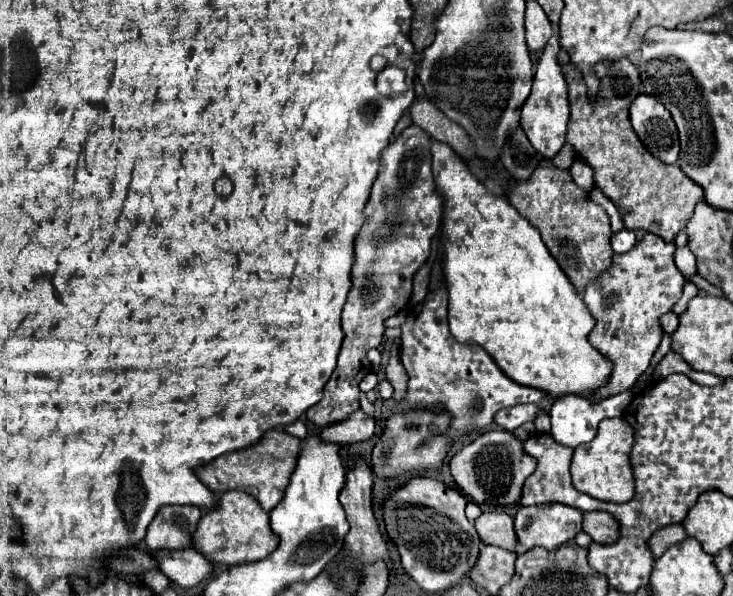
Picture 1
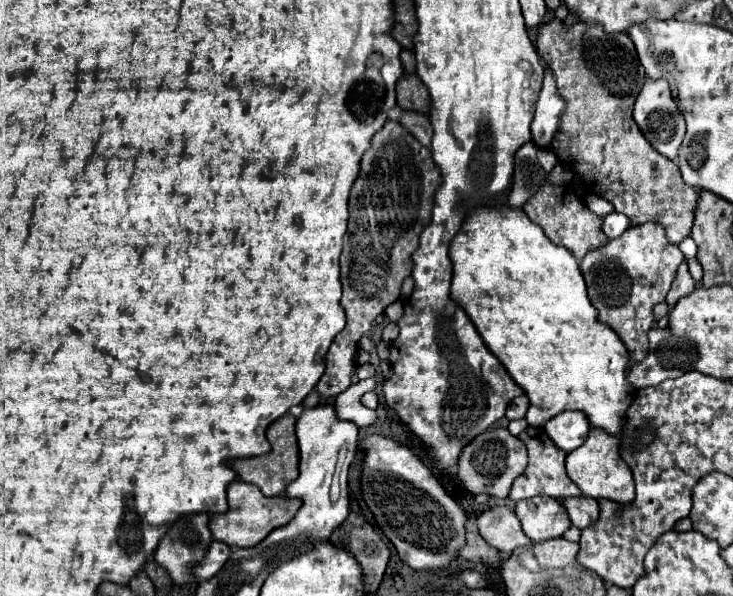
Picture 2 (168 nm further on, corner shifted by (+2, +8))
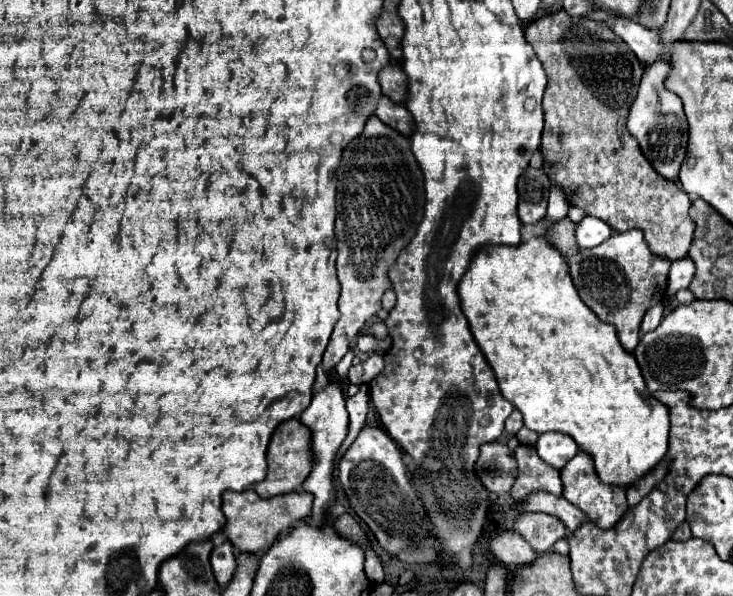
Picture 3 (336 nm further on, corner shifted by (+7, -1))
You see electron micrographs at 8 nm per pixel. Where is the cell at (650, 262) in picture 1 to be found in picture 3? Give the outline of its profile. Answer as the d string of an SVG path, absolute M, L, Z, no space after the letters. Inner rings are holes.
M639 229L613 233L605 243L593 249L581 249L567 259L569 275L583 303L605 323L617 327L621 345L631 353L639 343L639 325L645 311L665 299L669 261L655 257Z

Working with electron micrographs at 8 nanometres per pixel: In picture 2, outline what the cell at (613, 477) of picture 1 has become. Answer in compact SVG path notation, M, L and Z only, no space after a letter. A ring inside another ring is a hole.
M590 428L586 442L566 456L566 472L584 496L608 498L620 504L630 504L634 500L634 476L630 466L620 458L620 440L606 436L606 432L598 432L598 428Z

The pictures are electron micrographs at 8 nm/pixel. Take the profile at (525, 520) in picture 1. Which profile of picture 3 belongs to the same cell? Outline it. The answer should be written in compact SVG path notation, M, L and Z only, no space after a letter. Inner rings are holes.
M523 513L513 527L539 555L567 535L565 525L547 513Z

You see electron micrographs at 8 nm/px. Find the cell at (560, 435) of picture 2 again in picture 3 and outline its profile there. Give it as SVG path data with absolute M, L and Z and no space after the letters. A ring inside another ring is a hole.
M545 433L545 435L539 435L539 439L535 443L535 449L537 449L537 455L547 465L551 465L553 469L561 469L579 451L577 443L571 441L571 437L567 437L563 433Z

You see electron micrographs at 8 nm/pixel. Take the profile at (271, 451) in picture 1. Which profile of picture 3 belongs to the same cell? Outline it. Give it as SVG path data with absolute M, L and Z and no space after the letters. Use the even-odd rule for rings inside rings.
M297 417L281 423L275 429L271 443L269 443L269 449L267 449L267 463L269 463L269 473L267 473L265 481L261 481L253 487L265 499L299 489L301 483L305 481L305 477L311 473L313 451L309 449L309 429L305 429L305 425L301 425Z

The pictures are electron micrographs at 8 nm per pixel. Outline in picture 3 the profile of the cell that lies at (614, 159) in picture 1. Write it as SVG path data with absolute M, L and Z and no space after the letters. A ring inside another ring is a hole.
M565 9L531 21L525 27L525 37L533 45L549 79L543 97L545 129L541 137L541 153L543 159L547 159L547 163L543 161L543 171L547 177L561 185L571 205L581 207L585 215L605 221L613 231L627 231L635 227L641 229L653 255L667 261L687 257L695 231L689 217L691 201L687 193L679 189L677 183L657 177L657 171L651 169L649 161L645 161L637 141L623 131L623 127L627 127L629 107L637 95L637 85L643 75L643 67L635 53L611 31L607 23L587 17L571 17Z

